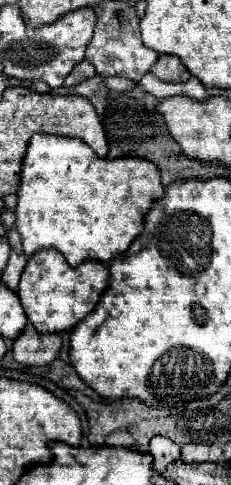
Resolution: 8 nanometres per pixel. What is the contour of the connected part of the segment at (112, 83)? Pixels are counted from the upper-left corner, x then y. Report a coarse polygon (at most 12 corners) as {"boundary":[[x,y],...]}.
{"boundary":[[106,78],[108,90],[128,90],[134,86],[124,78]]}

